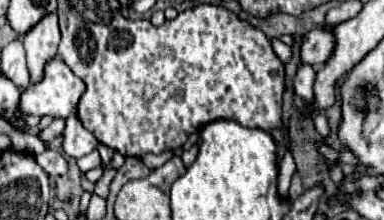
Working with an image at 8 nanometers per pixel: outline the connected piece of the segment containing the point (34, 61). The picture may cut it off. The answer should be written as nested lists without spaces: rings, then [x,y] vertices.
[[[44,16],[24,38],[22,44],[26,48],[26,62],[30,72],[30,82],[40,82],[44,78],[44,64],[56,58],[56,48],[60,42],[58,16]]]

